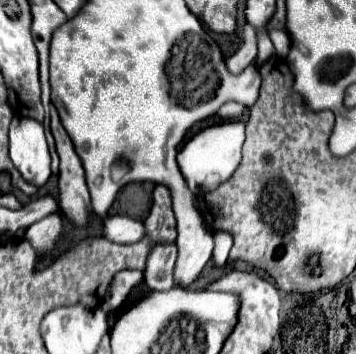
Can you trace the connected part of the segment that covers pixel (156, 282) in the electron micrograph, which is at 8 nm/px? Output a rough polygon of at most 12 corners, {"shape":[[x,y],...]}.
{"shape":[[175,244],[151,246],[143,270],[149,290],[173,288]]}

